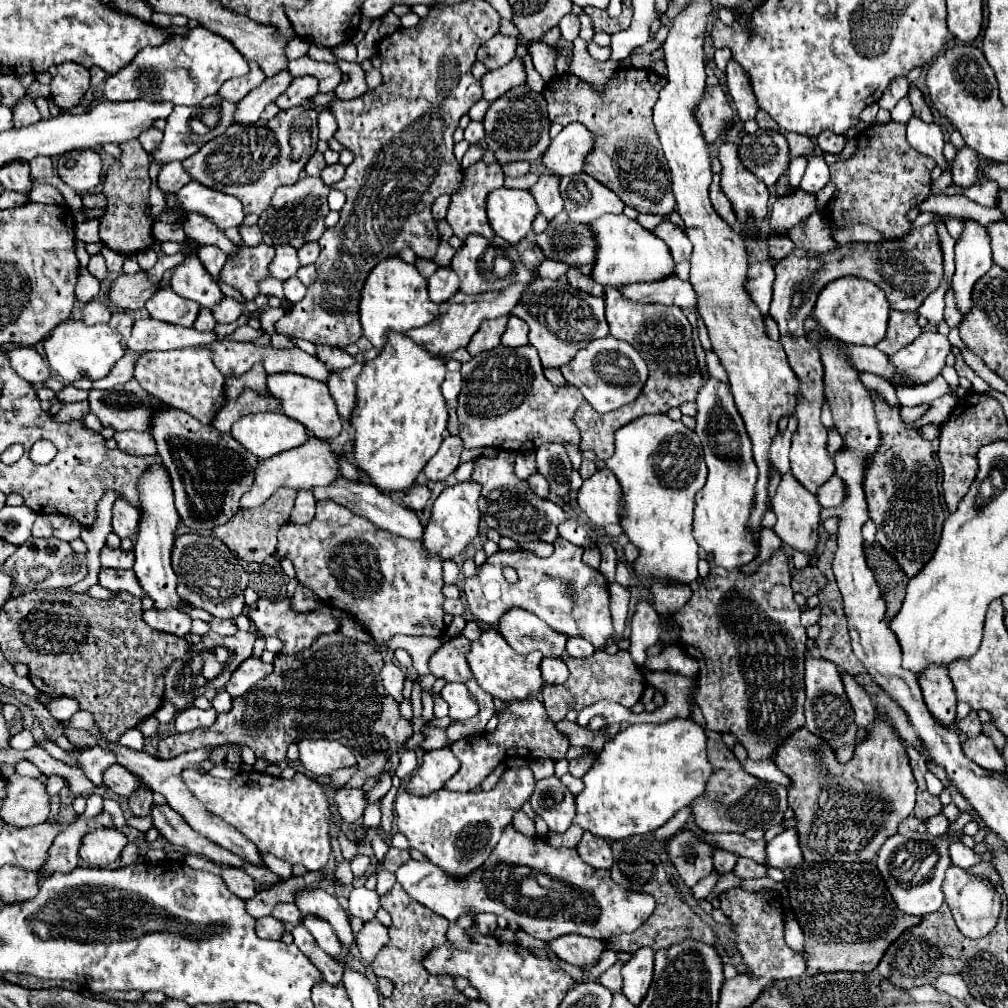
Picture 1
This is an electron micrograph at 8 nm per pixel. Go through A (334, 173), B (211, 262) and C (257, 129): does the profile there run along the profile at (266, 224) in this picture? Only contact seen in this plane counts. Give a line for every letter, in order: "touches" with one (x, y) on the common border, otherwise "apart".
A: touches (323, 182)
B: apart
C: touches (273, 194)

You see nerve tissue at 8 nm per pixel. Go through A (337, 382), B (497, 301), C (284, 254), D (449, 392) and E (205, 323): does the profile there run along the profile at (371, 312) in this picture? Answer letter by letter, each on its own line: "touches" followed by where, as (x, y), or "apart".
A: apart
B: touches (426, 324)
C: apart
D: apart
E: apart

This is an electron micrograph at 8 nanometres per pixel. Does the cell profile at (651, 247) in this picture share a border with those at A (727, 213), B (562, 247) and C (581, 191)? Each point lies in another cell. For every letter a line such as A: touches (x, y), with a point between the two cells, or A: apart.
A: apart
B: touches (593, 244)
C: touches (603, 214)

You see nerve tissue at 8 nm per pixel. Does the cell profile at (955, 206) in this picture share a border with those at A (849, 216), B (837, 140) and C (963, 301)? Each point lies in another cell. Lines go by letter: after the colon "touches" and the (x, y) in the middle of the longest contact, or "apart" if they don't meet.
A: touches (923, 200)
B: apart
C: touches (973, 218)

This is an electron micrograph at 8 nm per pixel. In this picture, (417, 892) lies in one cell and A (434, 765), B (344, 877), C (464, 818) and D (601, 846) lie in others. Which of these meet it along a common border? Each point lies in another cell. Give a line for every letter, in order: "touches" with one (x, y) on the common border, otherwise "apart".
A: apart
B: apart
C: touches (476, 867)
D: touches (588, 863)

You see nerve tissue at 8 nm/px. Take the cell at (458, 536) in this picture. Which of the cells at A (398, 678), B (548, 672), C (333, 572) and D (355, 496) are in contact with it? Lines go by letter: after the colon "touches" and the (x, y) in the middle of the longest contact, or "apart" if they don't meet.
A: apart
B: apart
C: touches (430, 553)
D: touches (424, 532)

